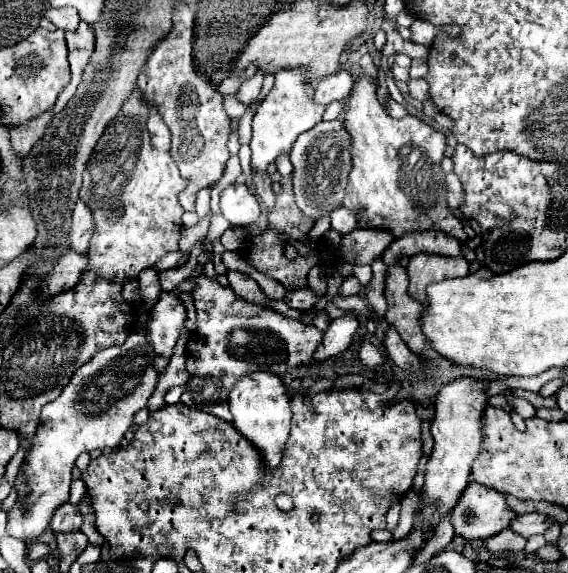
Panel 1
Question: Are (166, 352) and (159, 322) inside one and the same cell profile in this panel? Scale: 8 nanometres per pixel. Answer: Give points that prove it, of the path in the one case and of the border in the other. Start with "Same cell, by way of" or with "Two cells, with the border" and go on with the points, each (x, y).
Same cell, by way of (159, 344)

